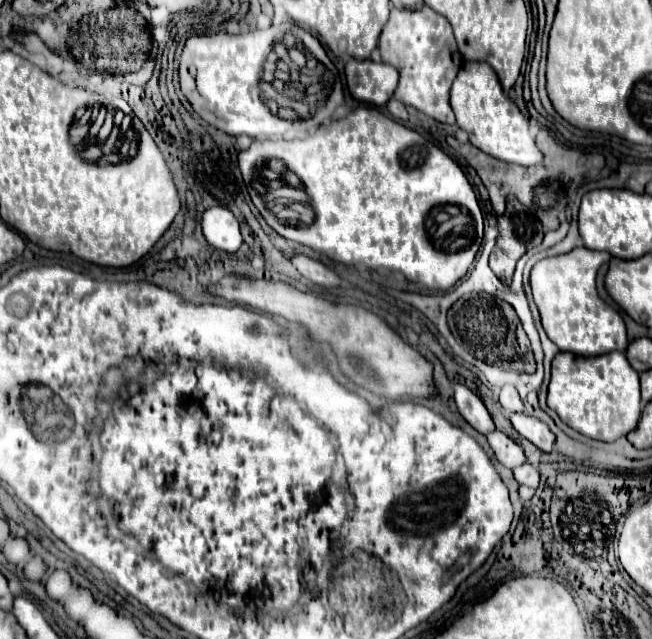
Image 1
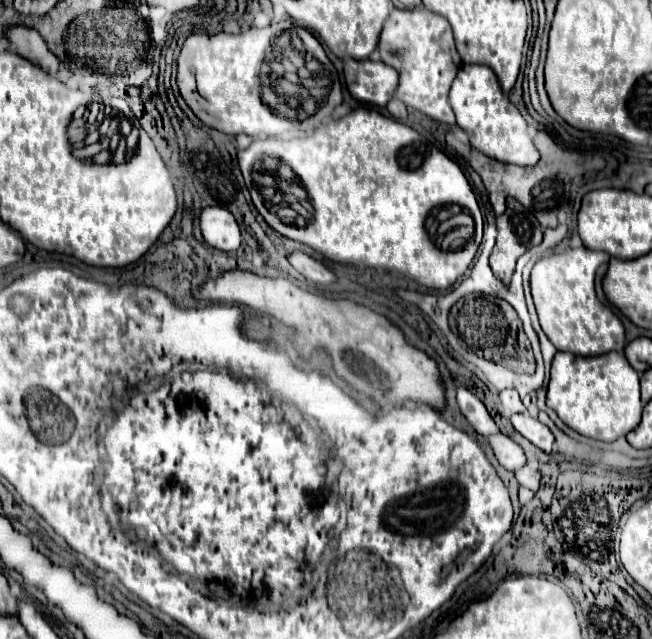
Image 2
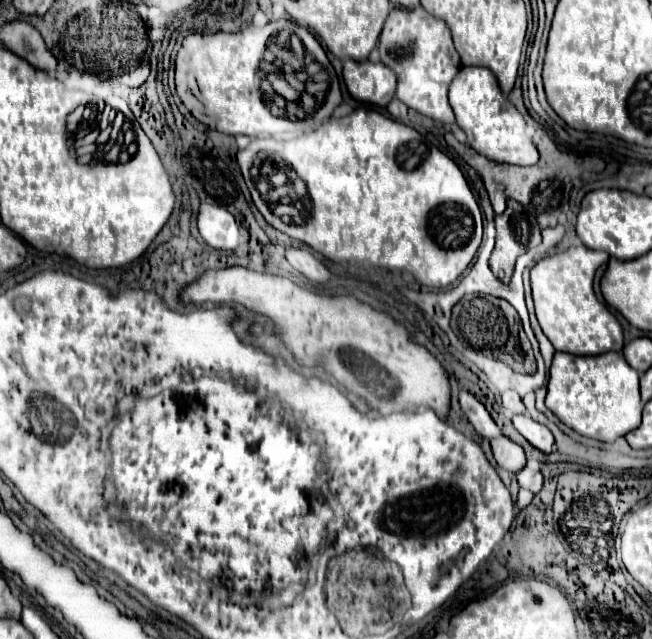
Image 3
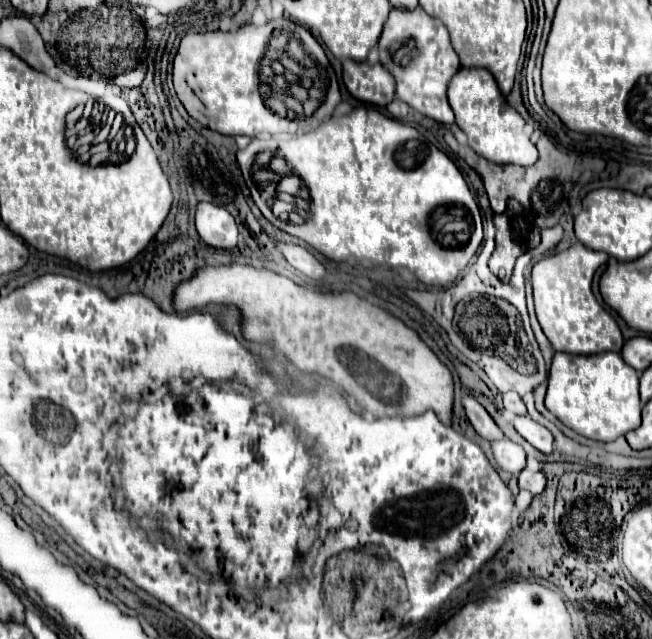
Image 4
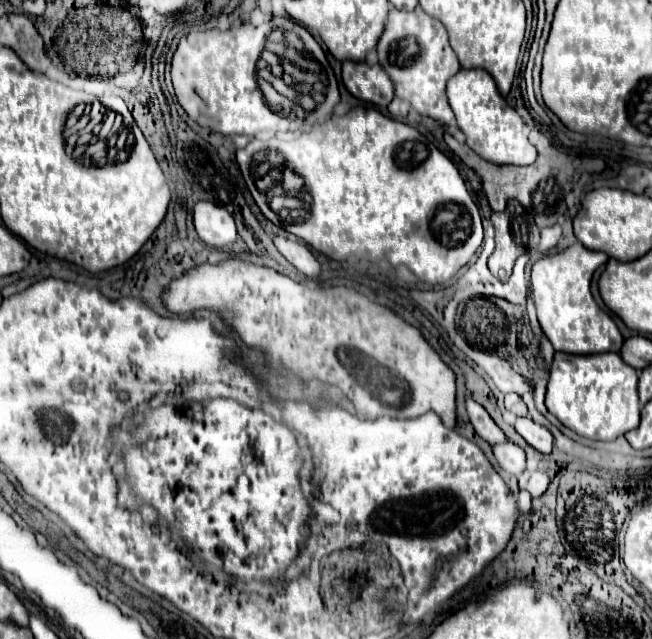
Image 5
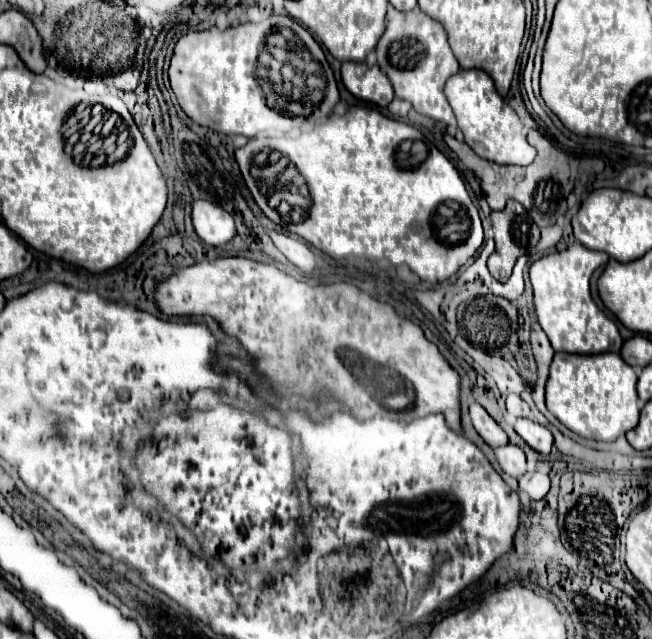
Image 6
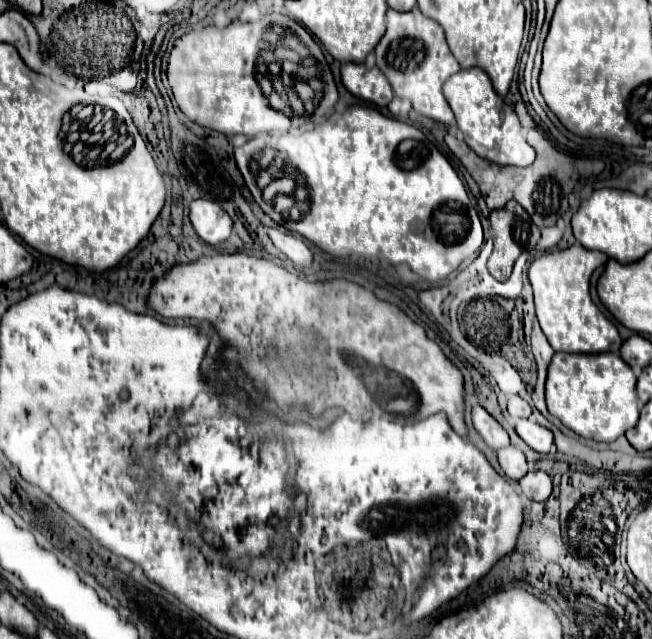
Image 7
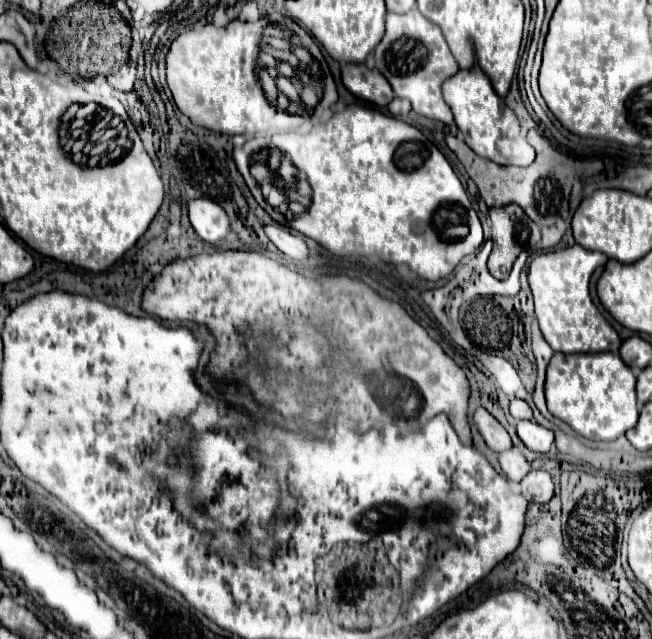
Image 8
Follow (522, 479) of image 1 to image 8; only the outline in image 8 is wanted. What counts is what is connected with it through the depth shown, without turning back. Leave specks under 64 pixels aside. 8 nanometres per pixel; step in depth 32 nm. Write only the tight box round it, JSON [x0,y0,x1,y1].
[520,470,554,504]

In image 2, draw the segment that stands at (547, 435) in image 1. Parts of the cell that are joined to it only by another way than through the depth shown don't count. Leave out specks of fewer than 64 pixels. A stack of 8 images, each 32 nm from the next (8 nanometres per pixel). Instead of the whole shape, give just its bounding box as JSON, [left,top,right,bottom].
[512,414,554,454]

